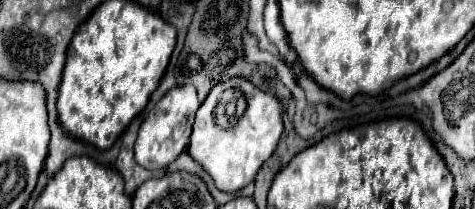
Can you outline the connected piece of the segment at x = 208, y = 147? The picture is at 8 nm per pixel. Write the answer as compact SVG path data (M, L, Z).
M246 78L216 84L196 112L188 152L204 166L222 192L236 192L250 184L260 166L272 156L282 134L282 110L276 96L262 92Z

